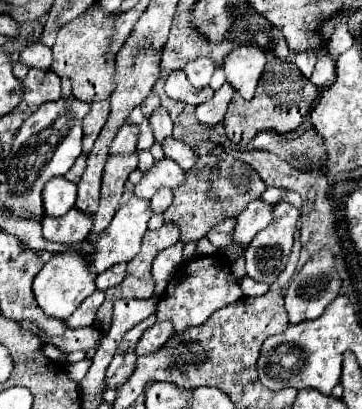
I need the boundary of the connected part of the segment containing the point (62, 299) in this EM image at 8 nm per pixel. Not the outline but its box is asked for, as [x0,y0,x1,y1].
[33,251,97,319]

